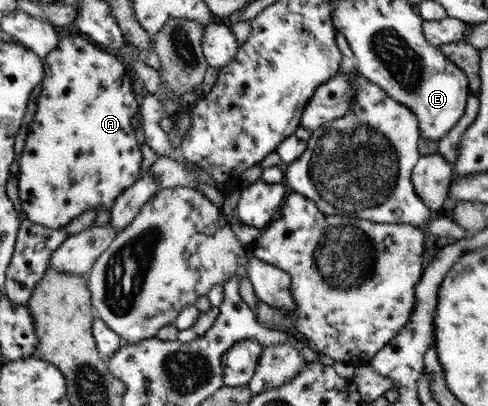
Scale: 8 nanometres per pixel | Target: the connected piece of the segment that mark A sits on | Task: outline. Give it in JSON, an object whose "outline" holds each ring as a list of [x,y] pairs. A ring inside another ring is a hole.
{"outline":[[[63,35],[59,44],[46,57],[42,58],[44,62],[44,79],[42,79],[42,92],[36,98],[36,111],[33,121],[28,125],[29,138],[24,142],[22,154],[18,160],[19,172],[19,195],[21,210],[26,214],[30,221],[46,228],[57,229],[64,227],[74,218],[80,216],[85,210],[96,208],[96,210],[108,210],[111,212],[112,205],[124,190],[127,190],[134,181],[140,179],[140,168],[142,166],[142,152],[140,150],[141,139],[138,129],[135,126],[137,121],[139,106],[138,97],[134,93],[134,83],[132,83],[132,70],[130,67],[116,56],[107,52],[106,48],[101,48],[92,43],[85,36]]]}

